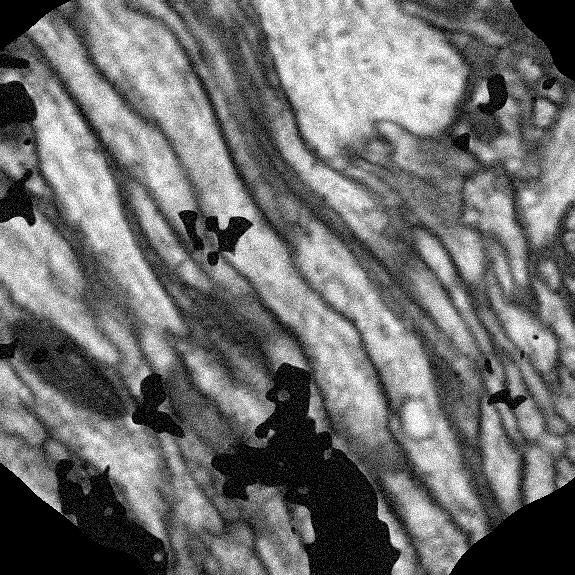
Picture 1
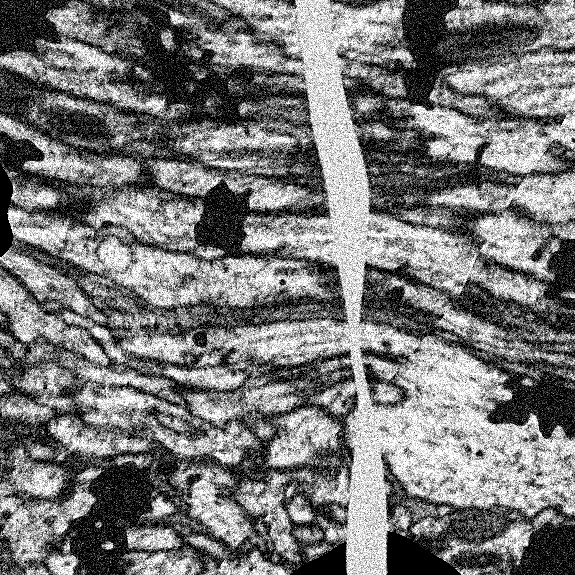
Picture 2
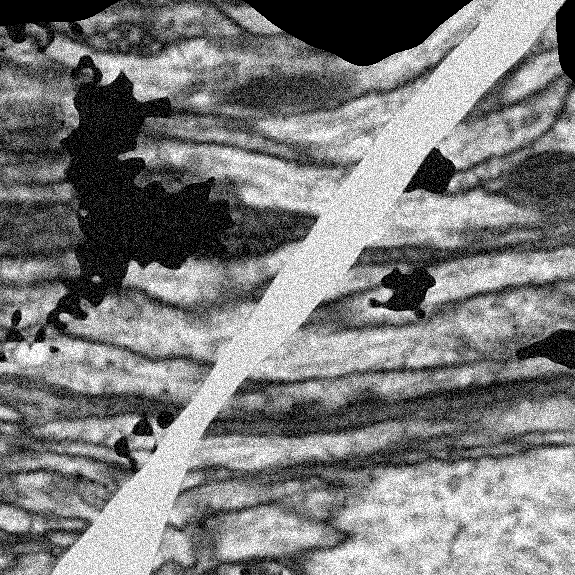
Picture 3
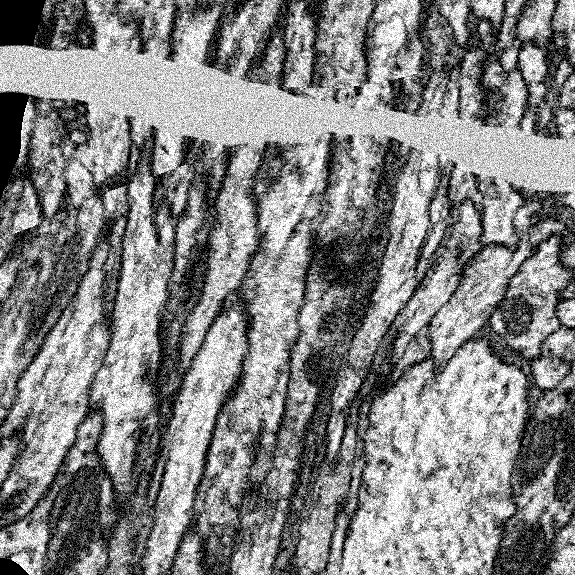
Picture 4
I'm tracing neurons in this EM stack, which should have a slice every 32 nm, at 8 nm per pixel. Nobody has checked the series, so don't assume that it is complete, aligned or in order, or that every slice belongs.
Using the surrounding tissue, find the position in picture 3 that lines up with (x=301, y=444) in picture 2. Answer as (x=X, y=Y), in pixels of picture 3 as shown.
(x=261, y=537)

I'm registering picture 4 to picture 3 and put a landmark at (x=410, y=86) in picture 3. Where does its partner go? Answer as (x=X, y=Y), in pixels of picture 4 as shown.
(x=8, y=423)

